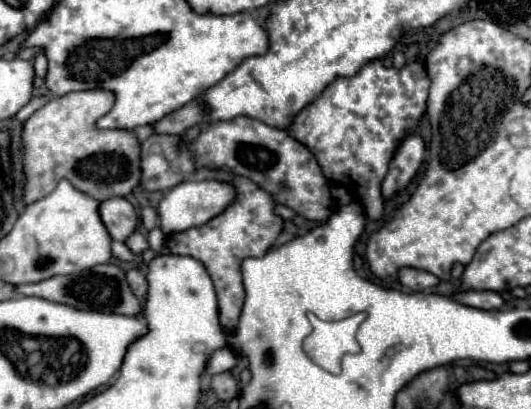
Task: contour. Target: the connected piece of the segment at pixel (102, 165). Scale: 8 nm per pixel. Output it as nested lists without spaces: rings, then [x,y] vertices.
[[[102,89],[78,91],[50,99],[22,129],[22,163],[26,183],[22,199],[26,205],[54,191],[60,179],[68,179],[78,191],[104,201],[124,197],[140,183],[140,143],[132,131],[96,129],[94,123],[114,105],[114,95]]]

